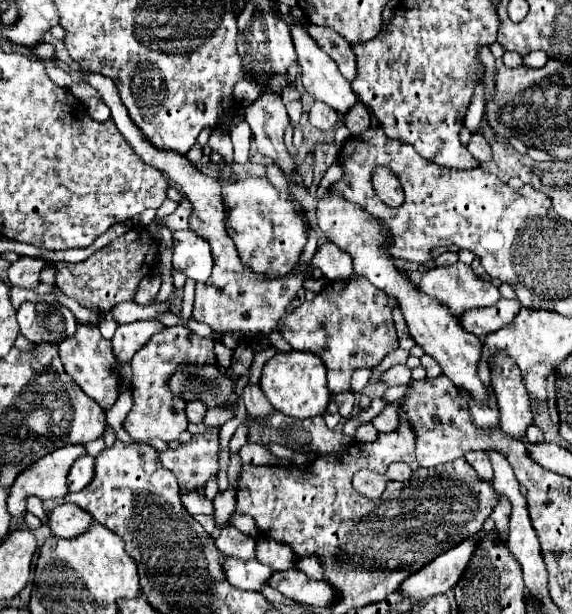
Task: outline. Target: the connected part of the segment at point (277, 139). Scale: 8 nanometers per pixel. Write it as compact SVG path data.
M263 93L253 105L245 111L245 121L249 123L255 135L255 147L261 155L273 159L279 165L285 179L301 183L301 175L295 169L293 157L289 155L283 143L283 131L289 125L289 115L285 105L281 103L281 95L277 93Z

